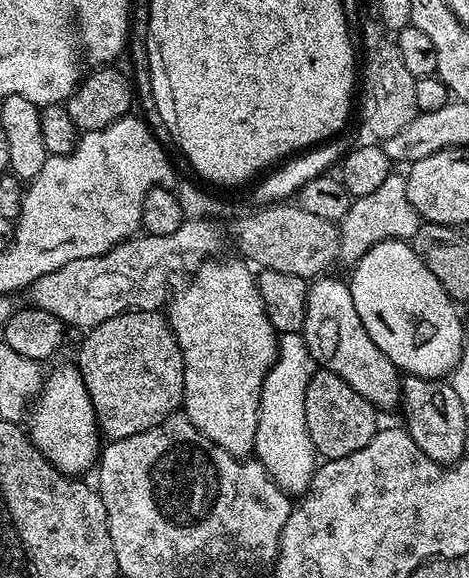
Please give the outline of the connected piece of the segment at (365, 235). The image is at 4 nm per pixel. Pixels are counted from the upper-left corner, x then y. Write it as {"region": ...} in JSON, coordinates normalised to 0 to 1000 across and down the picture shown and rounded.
{"region":[[[836,299],[821,306],[821,315],[797,334],[778,334],[778,341],[757,344],[746,353],[742,369],[721,388],[725,431],[723,448],[763,452],[795,431],[795,424],[812,424],[812,417],[855,413],[874,417],[889,403],[898,381],[889,362],[872,348],[868,304],[859,299]]]}

